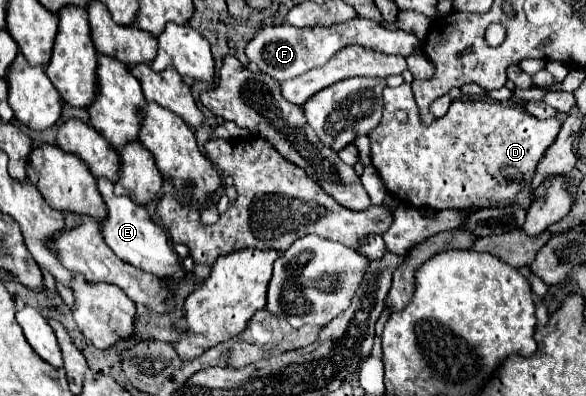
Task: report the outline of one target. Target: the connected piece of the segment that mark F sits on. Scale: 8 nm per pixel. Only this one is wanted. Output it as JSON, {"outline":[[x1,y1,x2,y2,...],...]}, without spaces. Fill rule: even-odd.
{"outline":[[352,19,334,27,302,27,302,29,292,25,274,25,260,29,252,37,252,41,246,45,246,57,262,73,274,77,276,81,282,81,324,65,336,51,340,51,346,45,362,45,378,53,408,57,416,53,416,49,422,45,422,39,418,39,414,33,408,31,390,31,372,19]]}

